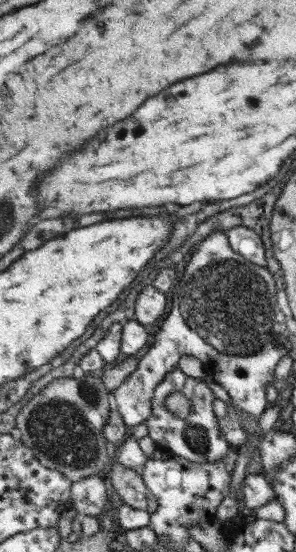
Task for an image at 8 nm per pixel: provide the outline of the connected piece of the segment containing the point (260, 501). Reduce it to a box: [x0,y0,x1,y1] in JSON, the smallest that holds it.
[240,473,275,523]

